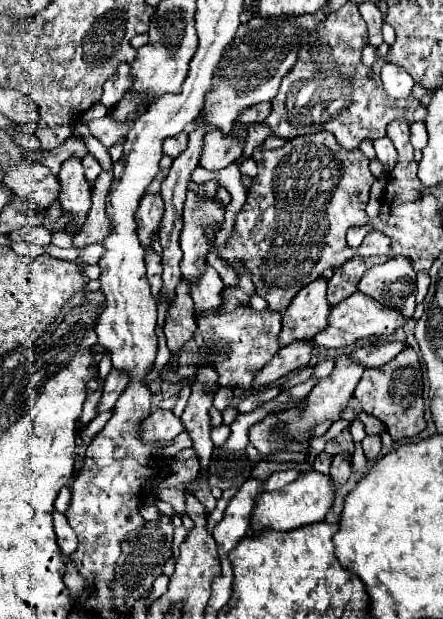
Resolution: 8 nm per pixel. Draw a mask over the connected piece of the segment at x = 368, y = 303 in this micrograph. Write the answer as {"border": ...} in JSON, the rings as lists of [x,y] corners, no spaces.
{"border":[[[356,292],[350,298],[342,300],[338,306],[332,308],[332,314],[328,318],[328,326],[314,336],[314,342],[318,346],[324,346],[324,348],[344,348],[344,346],[354,344],[360,338],[368,338],[368,336],[390,336],[402,324],[404,324],[404,316],[398,310],[386,308],[380,302],[376,302],[374,298],[366,298],[364,294]]]}

